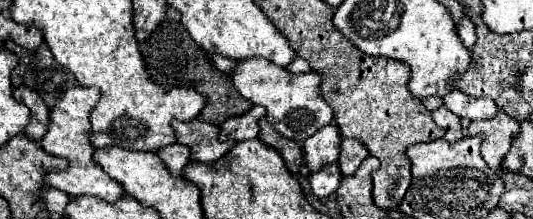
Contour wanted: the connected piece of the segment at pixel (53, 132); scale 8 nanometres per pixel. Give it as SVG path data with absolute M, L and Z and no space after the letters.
M72 87L70 91L66 91L60 101L52 107L50 113L50 129L44 135L44 139L40 141L42 149L48 151L50 155L58 155L58 157L66 157L70 159L70 167L64 171L54 171L46 175L46 183L54 189L60 189L72 197L80 197L80 195L94 195L100 197L108 203L114 203L118 199L122 199L122 183L114 183L114 179L110 179L102 167L98 167L92 159L94 159L94 145L90 143L90 135L92 135L92 127L90 127L90 111L94 109L94 105L100 99L100 91L98 87Z

